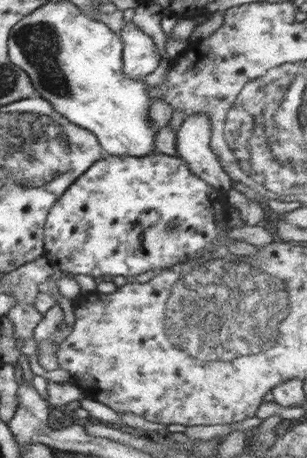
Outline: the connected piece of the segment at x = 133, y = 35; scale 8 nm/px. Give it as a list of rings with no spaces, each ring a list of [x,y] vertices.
[[[124,21],[123,26],[122,72],[126,78],[139,80],[150,74],[160,64],[162,57],[151,34],[146,34],[133,21]]]

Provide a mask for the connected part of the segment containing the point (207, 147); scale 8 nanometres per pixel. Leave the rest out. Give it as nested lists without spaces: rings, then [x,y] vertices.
[[[197,112],[192,116],[188,116],[180,125],[177,132],[176,152],[177,156],[185,162],[189,171],[192,172],[194,176],[205,180],[210,186],[216,189],[232,189],[233,180],[226,174],[218,157],[211,149],[211,122],[207,114]]]

